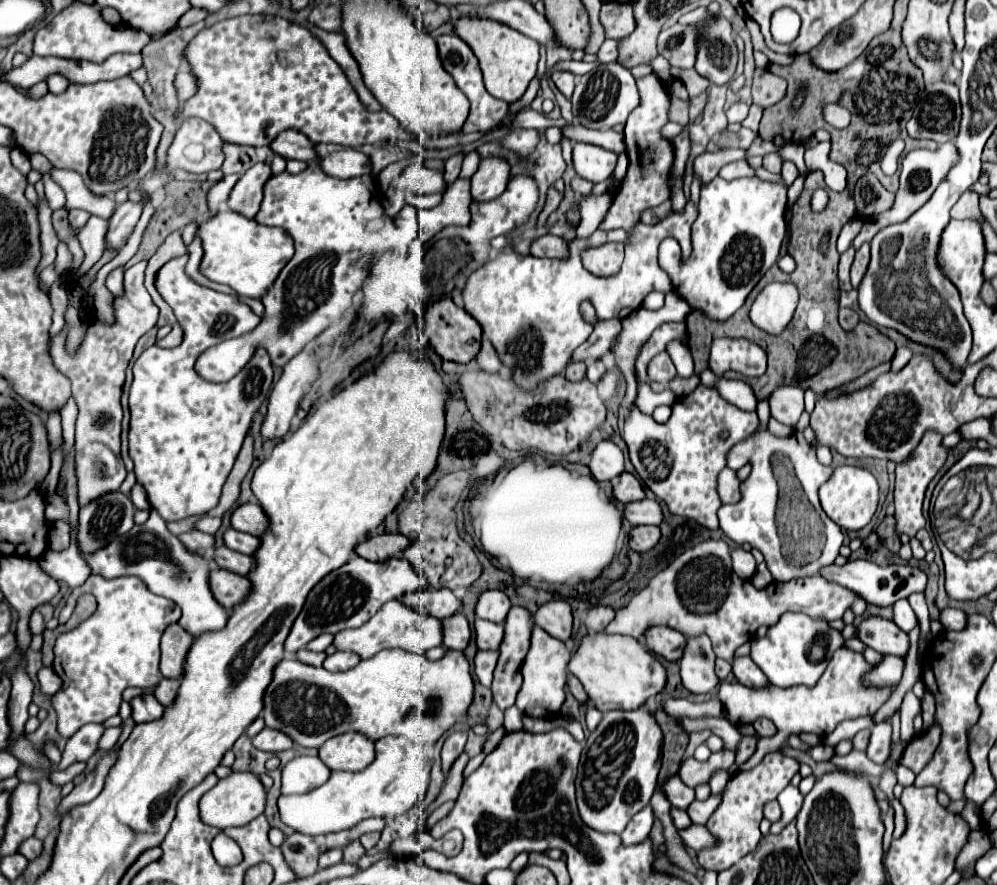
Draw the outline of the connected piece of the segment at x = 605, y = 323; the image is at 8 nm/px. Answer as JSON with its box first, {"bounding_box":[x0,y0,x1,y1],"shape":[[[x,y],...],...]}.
{"bounding_box":[572,301,620,360],"shape":[[[584,301],[580,306],[580,313],[583,315],[586,321],[593,324],[593,332],[590,334],[590,338],[580,346],[576,348],[576,352],[572,354],[572,360],[588,360],[588,358],[602,358],[604,354],[610,352],[610,346],[612,346],[612,340],[616,338],[616,332],[620,332],[620,320],[597,320],[593,305],[589,301]]]}

